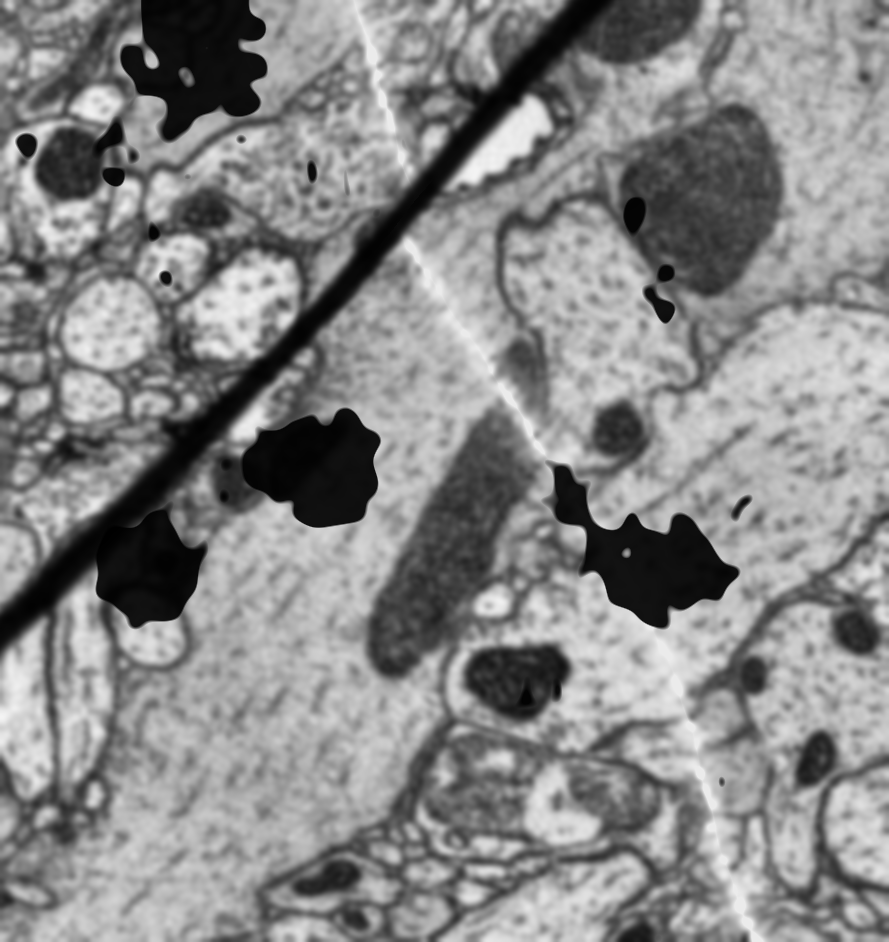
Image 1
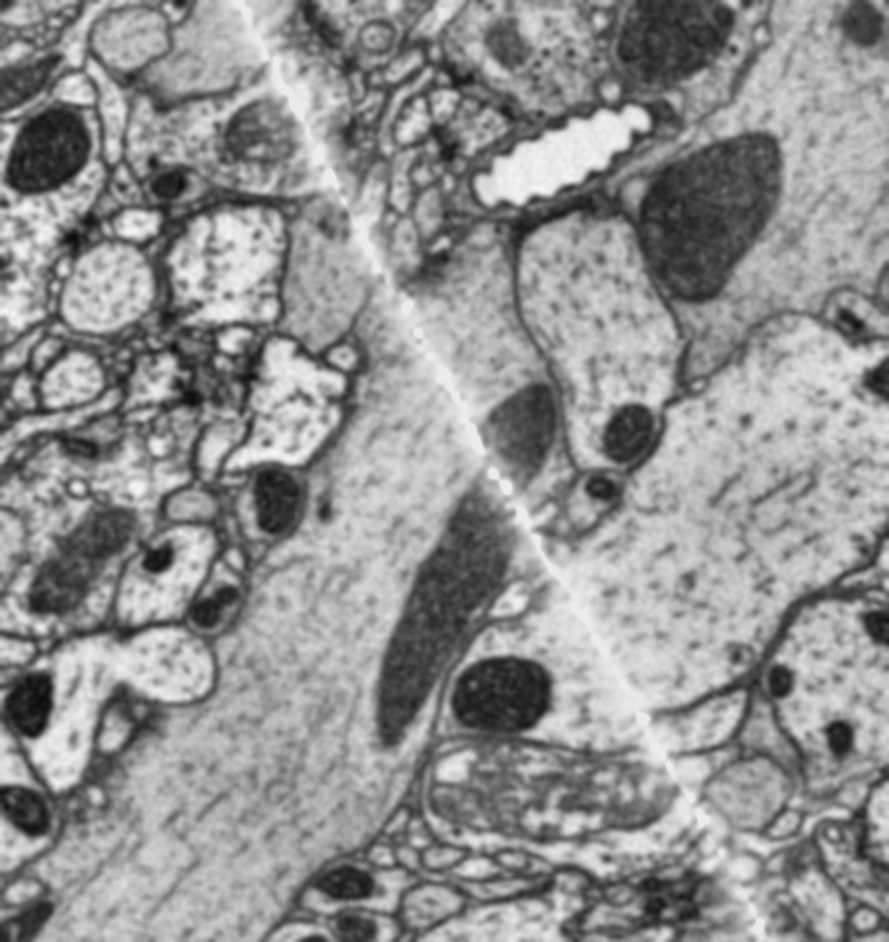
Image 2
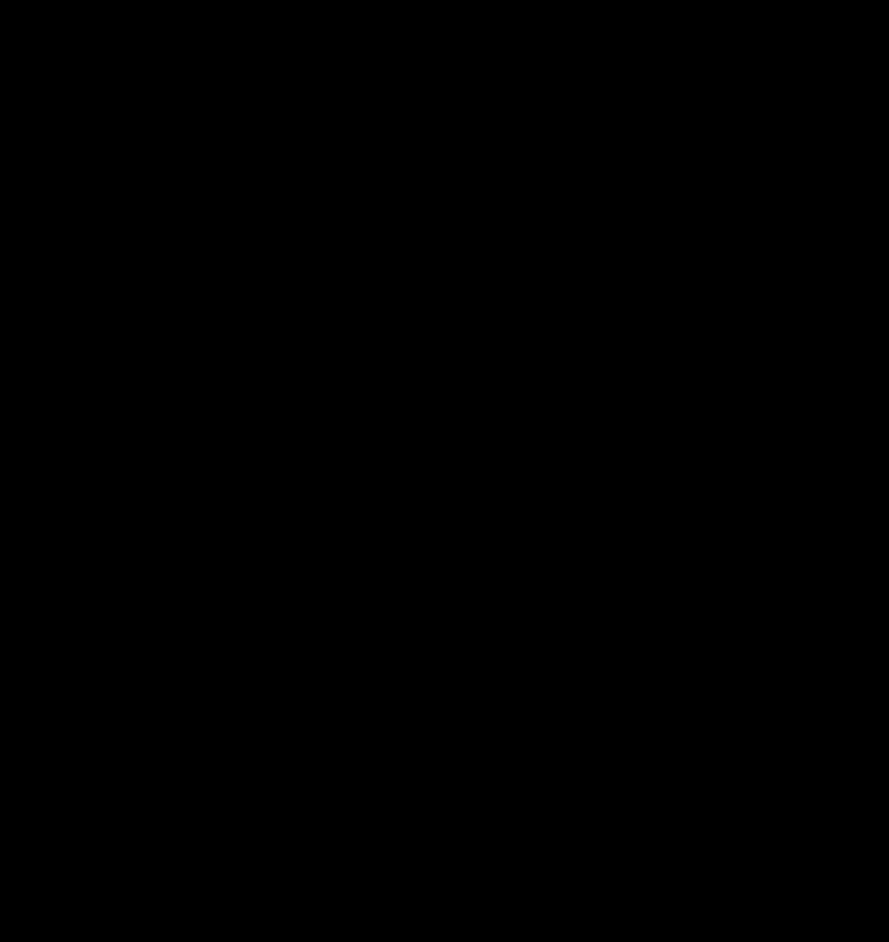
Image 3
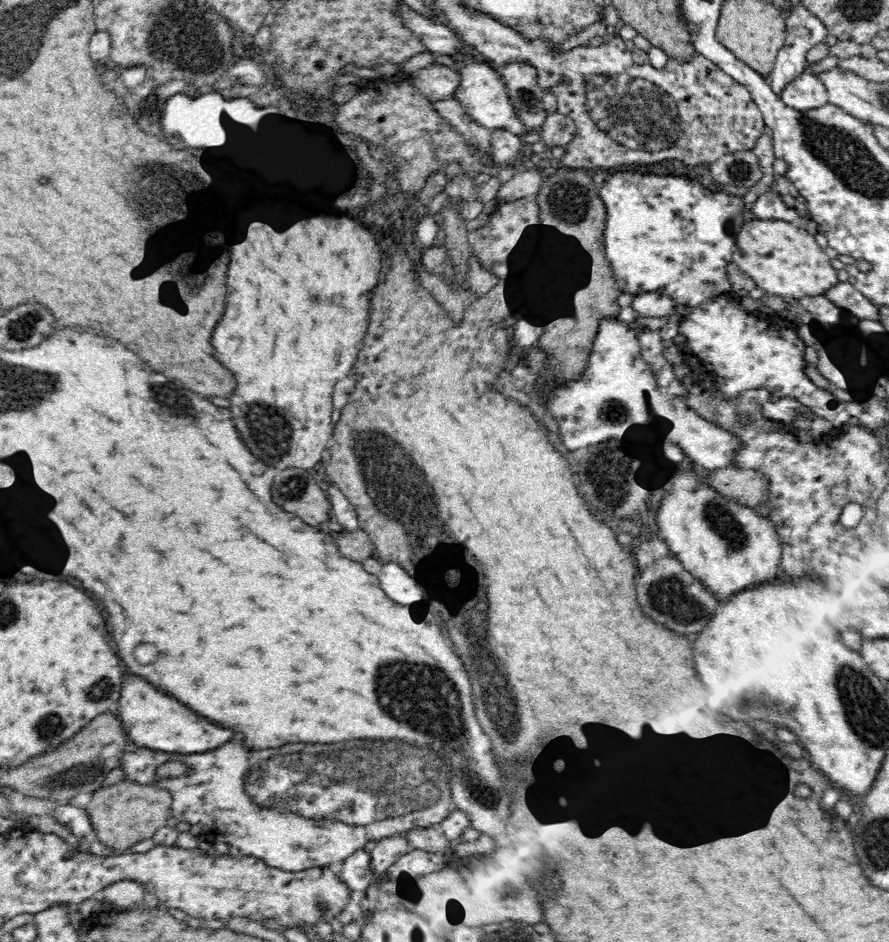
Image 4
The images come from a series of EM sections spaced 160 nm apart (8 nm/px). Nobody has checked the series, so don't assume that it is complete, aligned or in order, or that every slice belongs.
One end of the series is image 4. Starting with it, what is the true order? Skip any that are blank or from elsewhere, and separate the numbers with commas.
4, 2, 1

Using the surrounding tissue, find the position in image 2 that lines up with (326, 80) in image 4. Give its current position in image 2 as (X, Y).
(541, 86)

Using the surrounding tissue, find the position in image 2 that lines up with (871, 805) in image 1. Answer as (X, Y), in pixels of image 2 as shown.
(886, 809)

